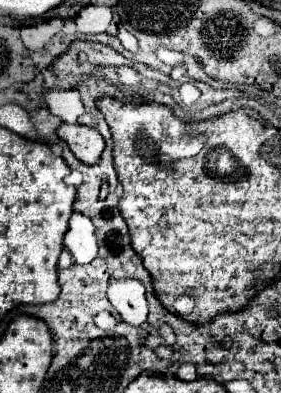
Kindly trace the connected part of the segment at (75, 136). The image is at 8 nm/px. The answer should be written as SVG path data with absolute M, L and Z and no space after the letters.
M61 124L57 134L61 140L67 142L69 150L75 154L77 160L89 166L99 164L105 150L105 140L95 128L83 124Z

